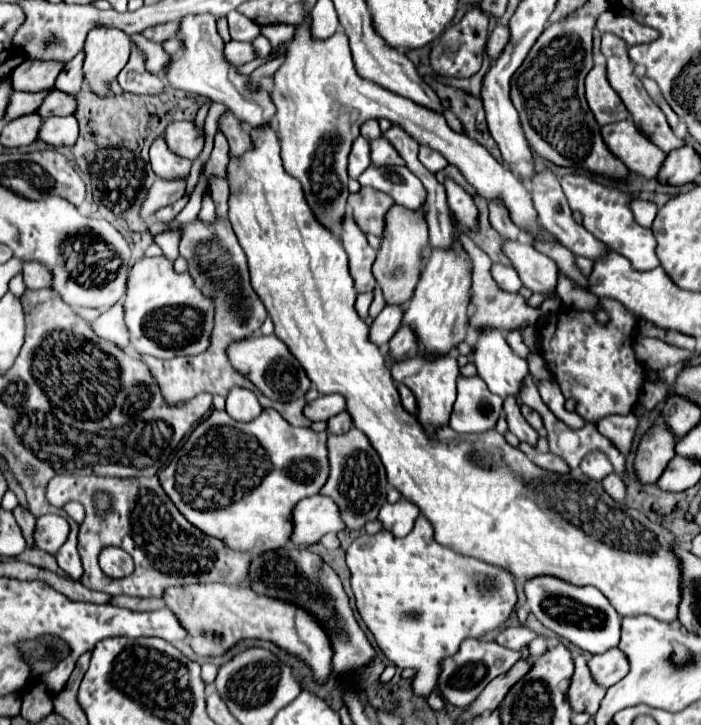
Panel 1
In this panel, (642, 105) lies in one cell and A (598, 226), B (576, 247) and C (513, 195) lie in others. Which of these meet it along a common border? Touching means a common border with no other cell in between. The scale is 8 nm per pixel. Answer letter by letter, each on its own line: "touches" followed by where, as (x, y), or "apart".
A: apart
B: apart
C: apart

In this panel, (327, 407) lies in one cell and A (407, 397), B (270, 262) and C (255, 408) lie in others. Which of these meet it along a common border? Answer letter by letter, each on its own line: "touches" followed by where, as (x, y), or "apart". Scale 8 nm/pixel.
A: apart
B: touches (340, 395)
C: apart

